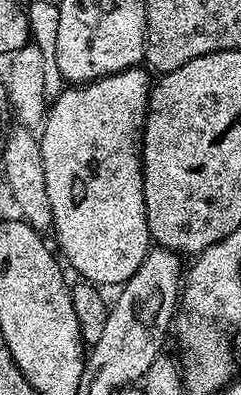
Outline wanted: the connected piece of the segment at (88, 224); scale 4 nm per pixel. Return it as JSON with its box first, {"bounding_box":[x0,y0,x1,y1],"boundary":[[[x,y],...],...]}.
{"bounding_box":[39,70,150,288],"boundary":[[[123,70],[87,84],[72,84],[47,107],[47,117],[39,131],[42,164],[46,168],[46,196],[50,196],[55,245],[64,253],[63,261],[77,270],[85,282],[101,288],[119,288],[138,272],[150,249],[144,203],[144,117],[148,114],[149,71]]]}

